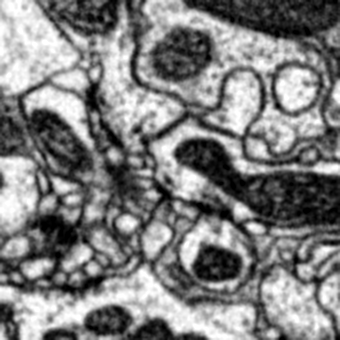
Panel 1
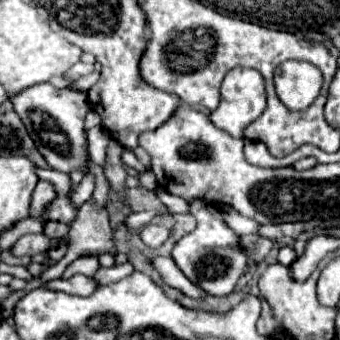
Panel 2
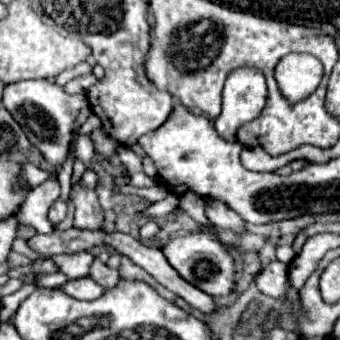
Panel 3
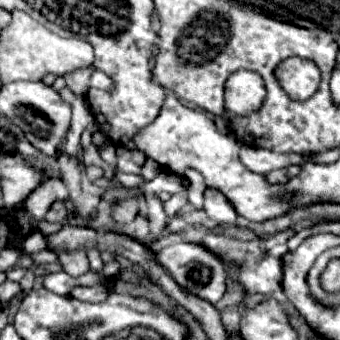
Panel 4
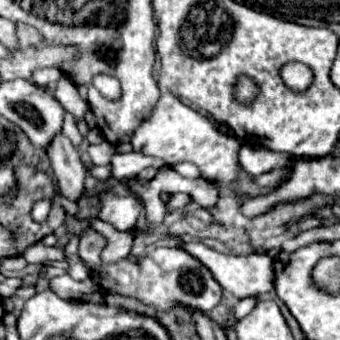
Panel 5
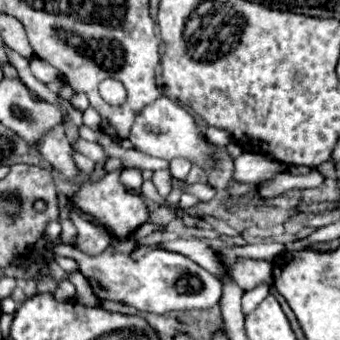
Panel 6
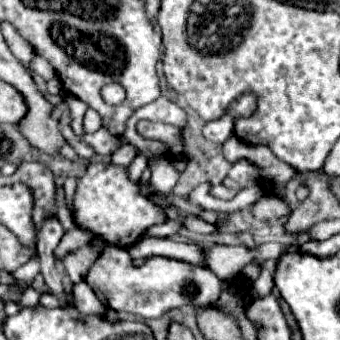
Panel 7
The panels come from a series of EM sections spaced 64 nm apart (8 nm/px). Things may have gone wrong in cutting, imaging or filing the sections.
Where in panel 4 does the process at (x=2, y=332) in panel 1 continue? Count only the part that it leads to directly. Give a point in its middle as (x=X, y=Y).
(x=9, y=339)

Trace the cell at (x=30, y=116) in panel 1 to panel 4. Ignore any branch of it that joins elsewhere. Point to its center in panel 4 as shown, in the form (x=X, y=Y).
(x=36, y=109)

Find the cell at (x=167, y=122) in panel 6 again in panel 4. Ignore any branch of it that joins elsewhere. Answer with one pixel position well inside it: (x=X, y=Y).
(x=182, y=138)

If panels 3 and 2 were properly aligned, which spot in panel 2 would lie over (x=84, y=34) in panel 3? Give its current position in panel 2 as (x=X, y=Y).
(x=84, y=35)

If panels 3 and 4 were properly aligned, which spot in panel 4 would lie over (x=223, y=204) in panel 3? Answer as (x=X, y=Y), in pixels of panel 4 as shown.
(x=227, y=203)

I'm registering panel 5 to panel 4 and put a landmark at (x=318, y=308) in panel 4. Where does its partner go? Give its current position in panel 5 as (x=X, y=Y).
(x=314, y=310)

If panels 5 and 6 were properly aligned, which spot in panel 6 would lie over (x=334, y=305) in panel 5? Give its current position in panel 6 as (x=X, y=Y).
(x=337, y=303)

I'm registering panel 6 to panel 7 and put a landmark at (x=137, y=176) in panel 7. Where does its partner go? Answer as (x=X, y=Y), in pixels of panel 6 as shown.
(x=137, y=177)

